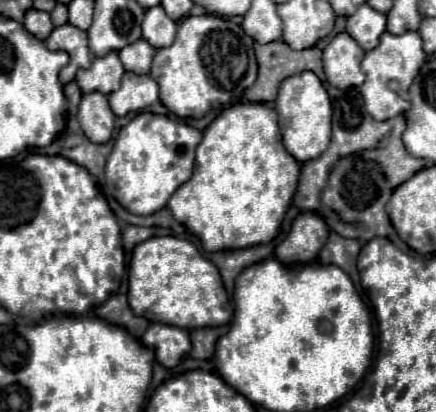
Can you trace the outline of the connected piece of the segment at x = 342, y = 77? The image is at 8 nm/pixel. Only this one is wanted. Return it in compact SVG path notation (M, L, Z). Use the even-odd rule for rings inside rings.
M347 32L337 34L323 50L323 70L327 82L335 88L361 86L365 80L365 74L361 72L363 54L361 46Z

